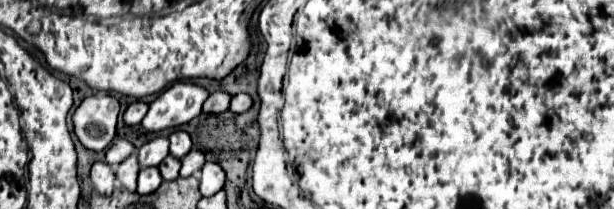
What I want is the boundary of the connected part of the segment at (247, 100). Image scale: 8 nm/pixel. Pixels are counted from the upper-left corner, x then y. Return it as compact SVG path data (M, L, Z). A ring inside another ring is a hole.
M238 93L232 97L232 103L230 103L230 111L232 113L244 113L252 107L252 97L246 95L246 93Z

